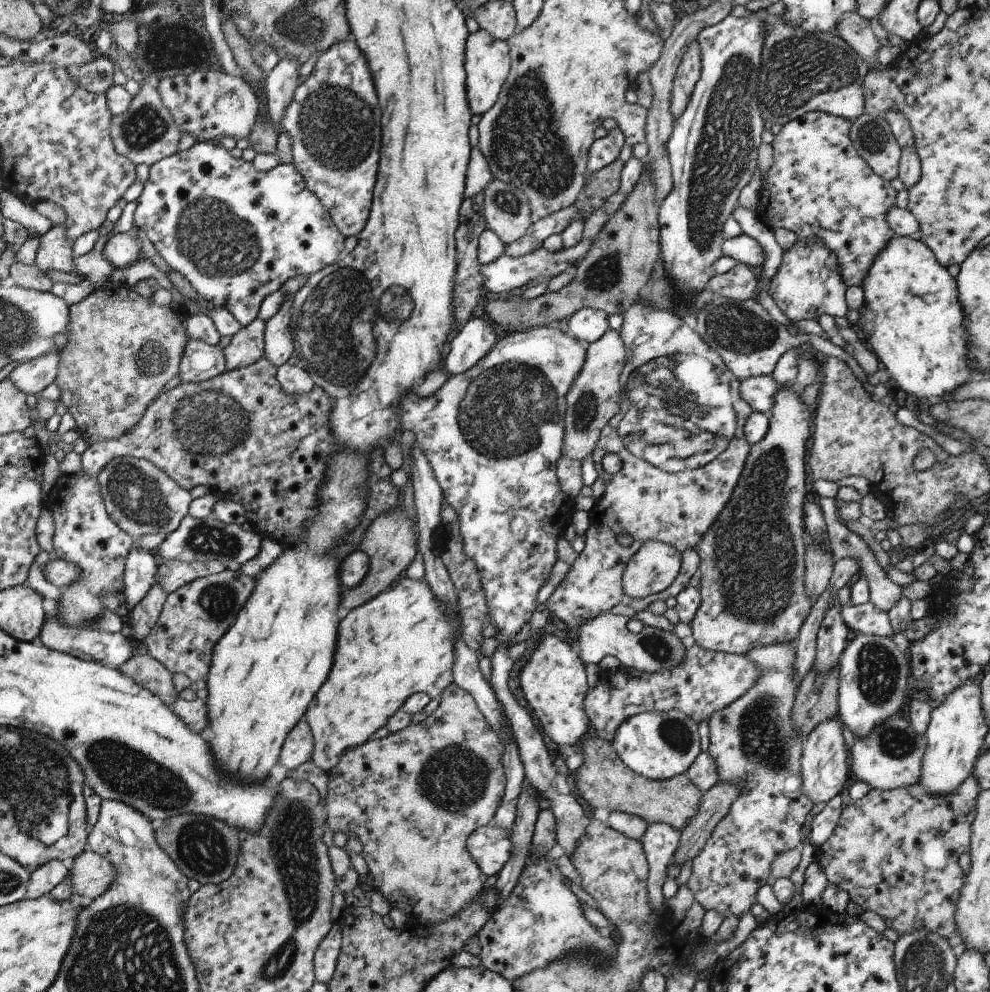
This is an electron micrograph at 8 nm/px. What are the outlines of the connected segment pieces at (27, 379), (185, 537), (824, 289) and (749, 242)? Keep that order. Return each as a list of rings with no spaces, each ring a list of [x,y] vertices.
[[[53,351],[25,363],[17,365],[8,378],[26,394],[38,396],[46,386],[55,382],[60,367],[61,355]]]
[[[211,515],[205,519],[186,516],[173,533],[165,536],[165,540],[157,546],[155,554],[159,564],[166,564],[168,561],[194,562],[218,559],[225,564],[229,560],[236,560],[243,565],[260,553],[261,546],[262,536],[254,530],[242,530],[240,525],[223,523],[213,519]]]
[[[796,241],[792,248],[784,251],[780,266],[768,288],[770,296],[790,321],[818,321],[824,314],[833,317],[846,316],[846,291],[847,286],[841,277],[838,259],[822,241]]]
[[[744,232],[737,237],[725,239],[722,252],[723,256],[730,256],[737,263],[748,267],[763,265],[765,261],[765,250],[760,243]]]

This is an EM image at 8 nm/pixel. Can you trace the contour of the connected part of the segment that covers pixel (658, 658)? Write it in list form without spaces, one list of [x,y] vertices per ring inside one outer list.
[[[600,613],[587,618],[578,628],[579,657],[585,665],[598,664],[606,655],[616,656],[622,666],[643,673],[669,671],[683,661],[686,648],[681,638],[654,627],[644,627],[640,633],[632,633],[627,627],[628,618],[614,613]]]

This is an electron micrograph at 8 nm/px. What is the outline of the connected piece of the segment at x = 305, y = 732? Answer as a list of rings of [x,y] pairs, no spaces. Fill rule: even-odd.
[[[302,718],[294,726],[286,737],[284,749],[281,752],[281,761],[279,762],[286,768],[298,768],[312,758],[312,746],[315,746],[315,740],[312,740],[310,725]]]

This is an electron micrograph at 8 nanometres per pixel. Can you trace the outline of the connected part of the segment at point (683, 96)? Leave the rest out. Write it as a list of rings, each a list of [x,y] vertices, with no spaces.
[[[696,40],[687,46],[673,80],[669,111],[674,122],[686,110],[688,101],[700,77],[701,50]]]

